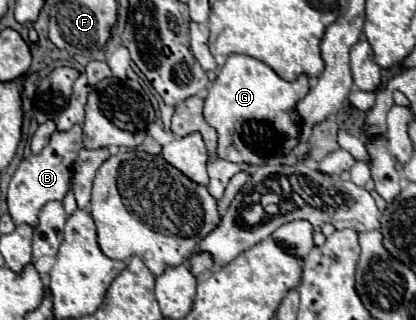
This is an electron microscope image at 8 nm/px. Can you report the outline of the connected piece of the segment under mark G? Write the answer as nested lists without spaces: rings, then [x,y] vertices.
[[[231,54],[227,56],[225,66],[209,86],[203,116],[207,124],[211,124],[217,134],[217,156],[235,164],[253,164],[261,166],[273,156],[281,156],[297,146],[299,142],[299,116],[295,112],[295,104],[309,92],[309,78],[303,74],[293,82],[287,82],[279,78],[267,64],[263,64],[257,58],[245,56],[245,54]]]

